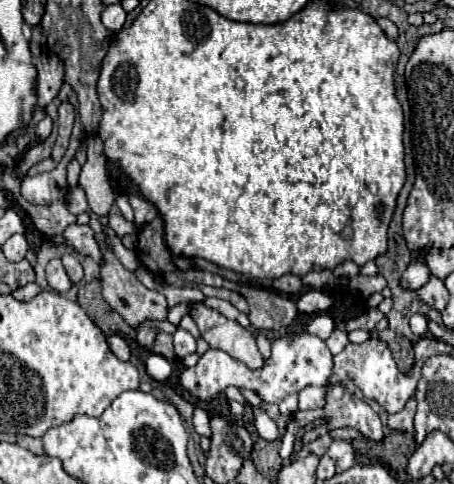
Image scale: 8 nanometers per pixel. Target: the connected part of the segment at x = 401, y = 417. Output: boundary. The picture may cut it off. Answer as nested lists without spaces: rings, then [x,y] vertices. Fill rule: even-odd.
[[[409,399],[403,411],[389,415],[389,429],[401,431],[401,433],[413,433],[413,417],[415,417],[416,409],[416,400]]]

